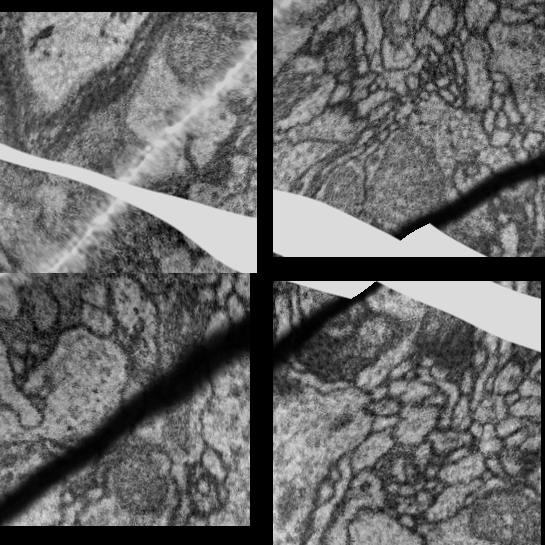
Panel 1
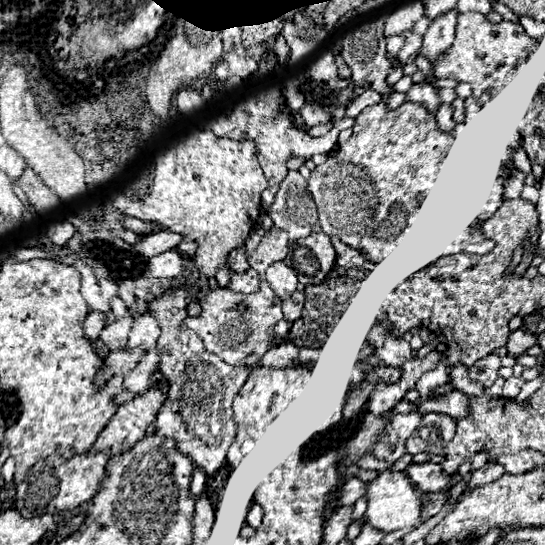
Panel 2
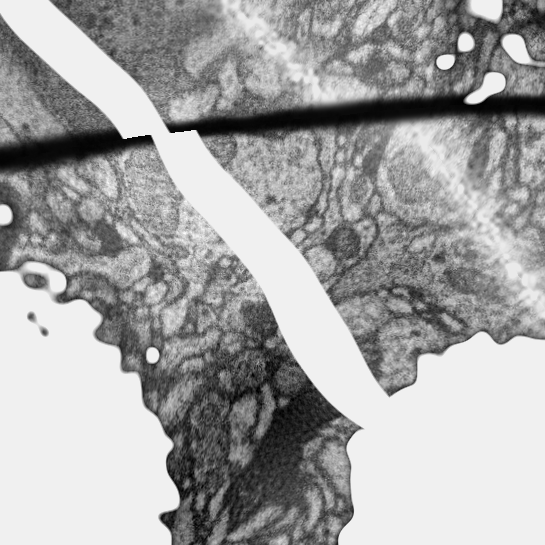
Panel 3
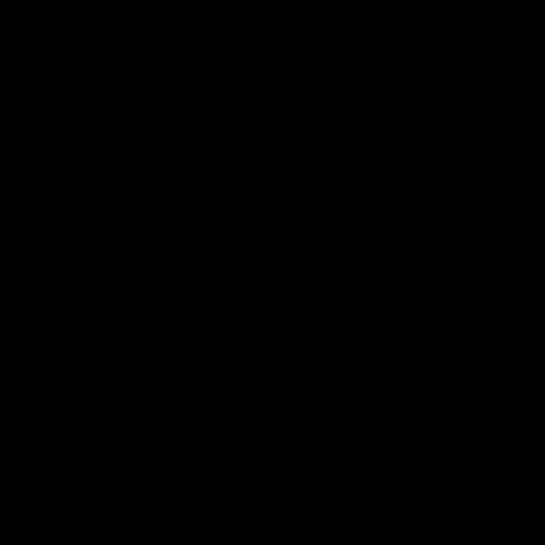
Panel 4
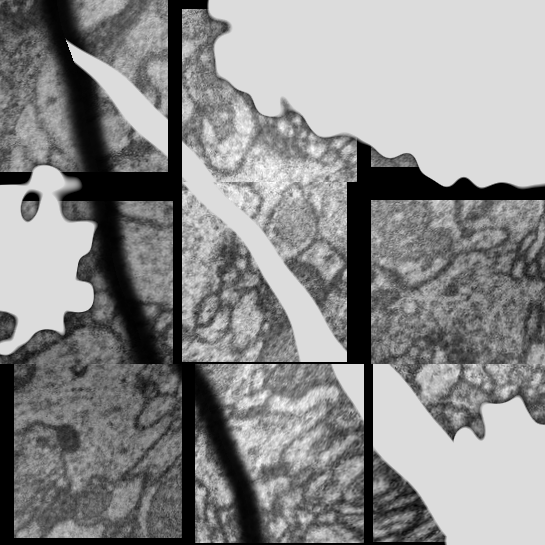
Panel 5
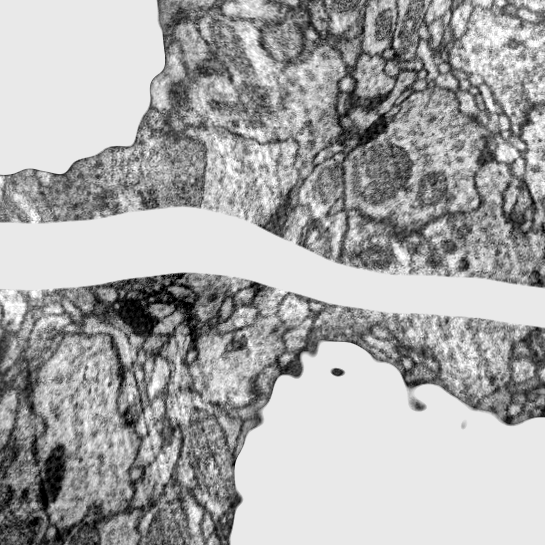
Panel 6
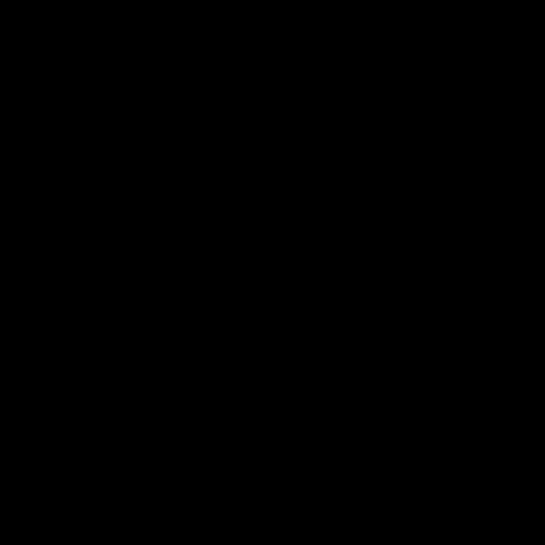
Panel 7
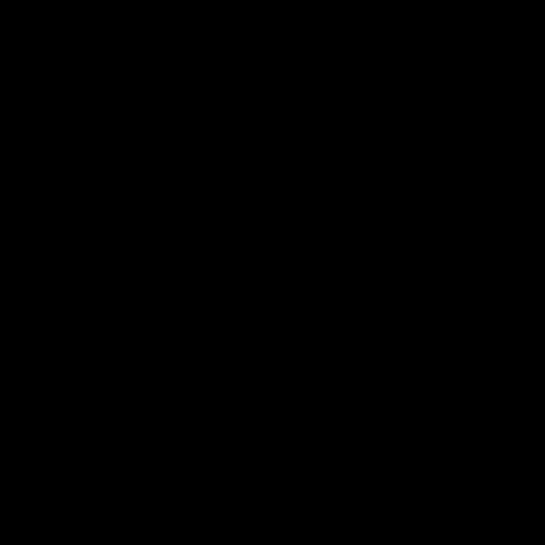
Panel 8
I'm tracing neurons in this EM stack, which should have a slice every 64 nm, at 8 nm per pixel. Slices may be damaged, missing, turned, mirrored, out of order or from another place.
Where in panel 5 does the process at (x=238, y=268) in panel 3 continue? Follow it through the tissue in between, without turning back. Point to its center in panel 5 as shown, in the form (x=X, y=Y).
(x=208, y=310)

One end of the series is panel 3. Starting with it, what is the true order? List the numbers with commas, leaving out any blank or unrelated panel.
3, 6, 2, 5, 1

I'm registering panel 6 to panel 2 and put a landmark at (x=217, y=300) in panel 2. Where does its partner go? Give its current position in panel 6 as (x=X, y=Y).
(x=215, y=340)

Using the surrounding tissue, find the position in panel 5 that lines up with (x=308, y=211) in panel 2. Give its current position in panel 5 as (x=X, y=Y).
(x=308, y=222)

